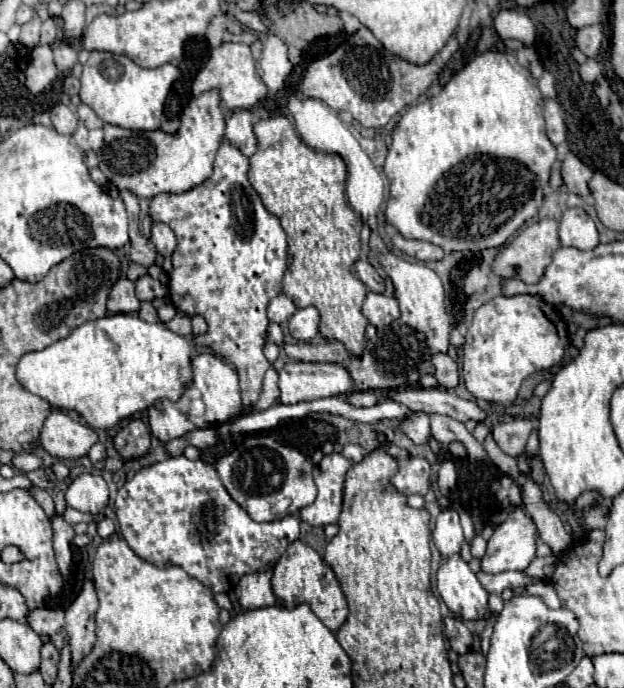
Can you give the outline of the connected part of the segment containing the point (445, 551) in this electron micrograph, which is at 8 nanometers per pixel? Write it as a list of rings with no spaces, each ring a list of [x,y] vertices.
[[[454,509],[440,511],[432,539],[434,539],[434,545],[436,545],[442,559],[448,559],[448,555],[460,553],[460,545],[464,543],[464,535],[462,535],[462,527],[458,521],[458,513]]]

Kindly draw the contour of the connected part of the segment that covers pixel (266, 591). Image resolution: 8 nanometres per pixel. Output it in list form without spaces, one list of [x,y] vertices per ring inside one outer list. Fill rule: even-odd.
[[[268,569],[264,573],[244,575],[238,581],[238,585],[234,587],[234,595],[236,595],[238,603],[242,605],[242,609],[270,607],[272,603],[276,603],[276,597],[270,587],[270,577],[272,577],[272,571]]]

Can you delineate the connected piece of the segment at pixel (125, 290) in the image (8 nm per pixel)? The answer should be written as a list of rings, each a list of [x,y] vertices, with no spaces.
[[[120,277],[108,297],[108,311],[112,313],[136,313],[140,309],[140,301],[134,293],[134,281],[128,277]]]

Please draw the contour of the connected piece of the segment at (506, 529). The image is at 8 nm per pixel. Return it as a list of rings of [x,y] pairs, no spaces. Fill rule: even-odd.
[[[520,509],[512,511],[506,517],[506,521],[500,523],[494,529],[494,535],[488,539],[486,555],[480,559],[482,571],[490,573],[490,575],[496,575],[502,571],[524,571],[530,565],[530,561],[534,559],[536,541],[538,541],[538,535],[536,535],[536,525],[534,525],[532,517]]]

